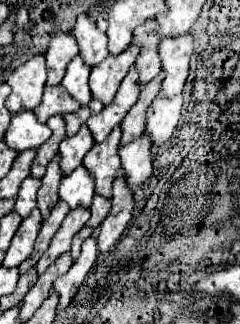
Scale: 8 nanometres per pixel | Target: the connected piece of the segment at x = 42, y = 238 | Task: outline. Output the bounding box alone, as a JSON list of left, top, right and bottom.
[18,201,70,275]

